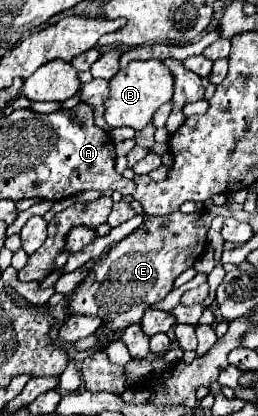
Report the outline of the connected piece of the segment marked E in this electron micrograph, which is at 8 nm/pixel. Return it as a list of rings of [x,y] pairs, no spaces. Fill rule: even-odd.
[[[199,211],[199,213],[171,213],[167,217],[143,217],[143,223],[125,239],[121,239],[119,243],[115,243],[115,247],[109,251],[109,255],[105,259],[101,259],[101,263],[89,273],[89,277],[73,291],[71,299],[69,299],[69,313],[99,313],[99,317],[107,317],[107,321],[111,321],[111,325],[107,325],[107,329],[99,329],[99,335],[109,333],[111,329],[125,329],[127,325],[139,323],[143,317],[143,311],[151,305],[161,301],[171,289],[173,289],[173,281],[187,271],[189,267],[193,267],[193,263],[199,259],[199,255],[207,249],[207,231],[211,227],[211,213],[207,211]]]

